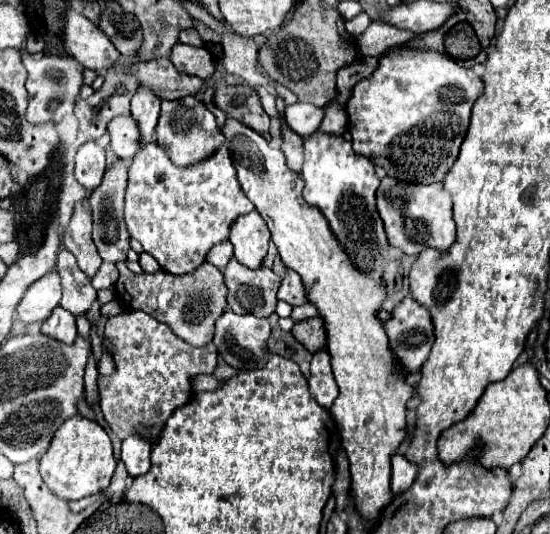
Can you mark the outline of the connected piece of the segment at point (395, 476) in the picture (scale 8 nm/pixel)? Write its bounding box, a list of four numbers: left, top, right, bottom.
[390,454,418,494]

